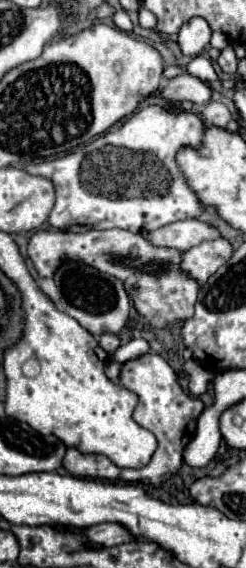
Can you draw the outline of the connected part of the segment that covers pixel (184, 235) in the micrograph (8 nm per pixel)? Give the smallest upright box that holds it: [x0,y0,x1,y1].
[147,219,221,251]

